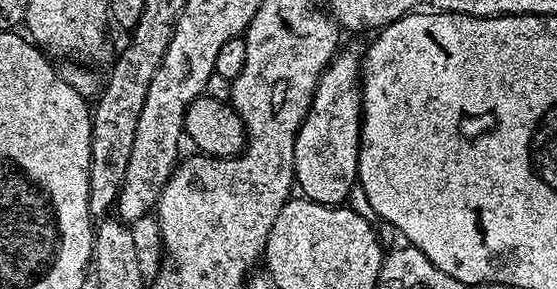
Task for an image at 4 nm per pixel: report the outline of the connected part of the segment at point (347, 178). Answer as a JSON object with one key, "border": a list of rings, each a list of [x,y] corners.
{"border":[[[340,49],[319,78],[315,98],[297,132],[295,181],[302,197],[326,206],[350,199],[359,176],[359,133],[363,127],[360,51]]]}

